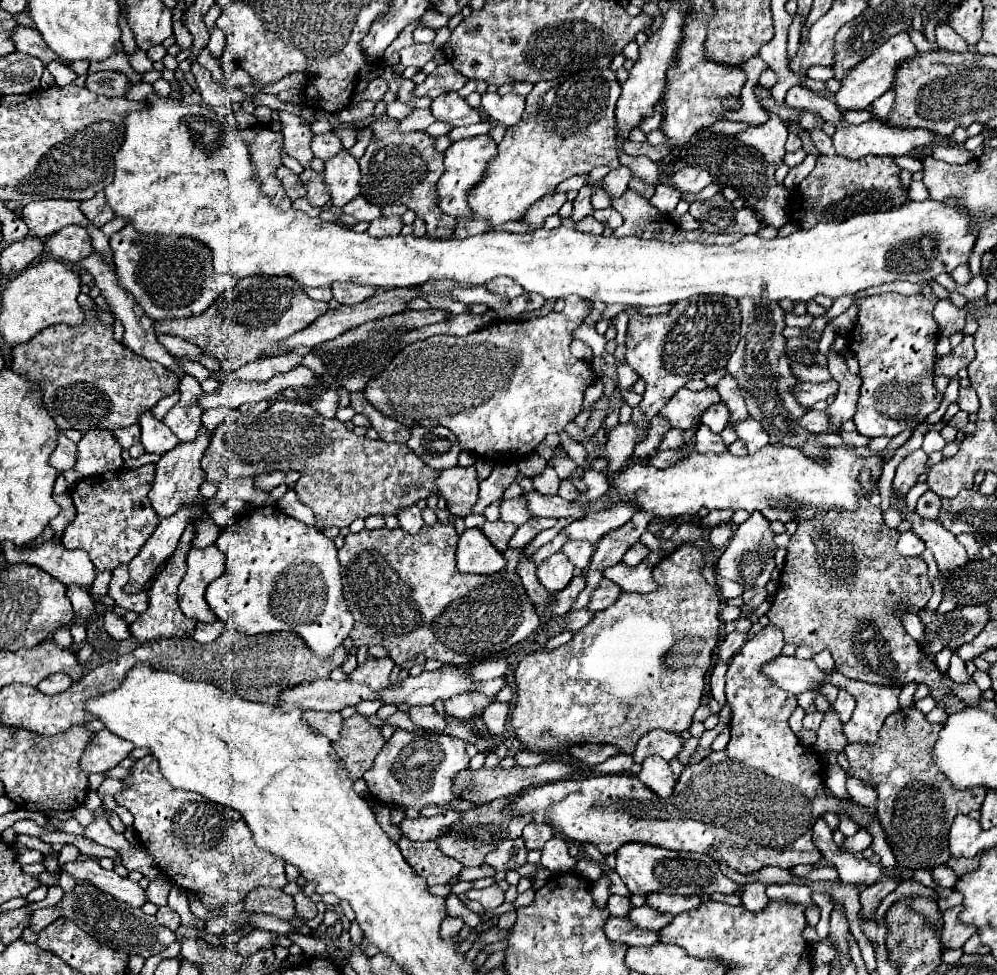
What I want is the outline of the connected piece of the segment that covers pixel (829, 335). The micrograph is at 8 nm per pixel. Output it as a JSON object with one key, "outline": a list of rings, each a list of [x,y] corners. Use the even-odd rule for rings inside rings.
{"outline":[[[830,321],[828,326],[823,331],[820,340],[818,341],[819,352],[827,356],[829,353],[829,347],[836,337],[835,329]]]}

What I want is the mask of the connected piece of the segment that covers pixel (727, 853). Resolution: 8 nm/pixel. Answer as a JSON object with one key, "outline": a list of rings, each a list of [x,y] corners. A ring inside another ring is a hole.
{"outline":[[[767,625],[755,633],[731,659],[725,677],[725,693],[731,707],[731,741],[723,751],[711,753],[697,765],[687,765],[671,797],[657,797],[639,781],[637,775],[597,775],[579,781],[565,779],[531,787],[517,795],[513,803],[505,807],[505,811],[511,817],[531,813],[533,821],[545,821],[557,833],[573,841],[589,841],[597,845],[603,855],[615,853],[621,845],[635,841],[673,851],[709,853],[715,861],[723,861],[729,869],[743,875],[751,875],[767,865],[781,869],[793,869],[795,865],[815,865],[821,859],[821,853],[811,841],[811,829],[819,817],[823,817],[827,811],[835,811],[837,815],[847,813],[859,827],[867,827],[873,821],[873,813],[861,805],[855,805],[851,799],[841,801],[829,793],[823,783],[822,759],[811,747],[801,745],[795,733],[789,729],[787,719],[797,707],[797,697],[775,687],[759,671],[763,663],[781,655],[783,645],[783,633],[777,627]]]}

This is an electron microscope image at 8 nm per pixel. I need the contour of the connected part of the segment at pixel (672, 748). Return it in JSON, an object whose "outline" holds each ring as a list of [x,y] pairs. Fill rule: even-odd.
{"outline":[[[655,729],[647,735],[643,735],[637,743],[637,749],[631,753],[635,763],[641,763],[649,755],[659,755],[665,761],[671,761],[673,757],[679,755],[683,747],[683,739],[675,733],[667,733],[663,729]]]}

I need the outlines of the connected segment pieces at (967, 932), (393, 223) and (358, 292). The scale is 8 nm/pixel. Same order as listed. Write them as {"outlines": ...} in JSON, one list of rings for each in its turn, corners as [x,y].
{"outlines":[[[[951,907],[943,913],[943,931],[941,931],[941,941],[947,949],[961,949],[965,945],[965,941],[977,933],[977,929],[973,925],[963,925],[959,921],[959,913],[963,911],[963,907]]],[[[381,217],[369,223],[367,233],[371,237],[391,237],[391,235],[399,235],[401,227],[403,227],[401,217]]],[[[337,283],[337,285],[333,285],[333,295],[343,305],[355,305],[359,301],[365,301],[367,297],[373,297],[375,289],[363,287],[363,285],[353,285],[353,283]]]]}

